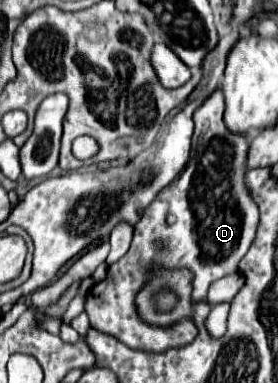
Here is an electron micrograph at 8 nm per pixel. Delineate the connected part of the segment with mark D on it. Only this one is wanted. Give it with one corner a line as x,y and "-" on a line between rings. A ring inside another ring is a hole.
215,91
203,107
199,107
193,115
195,119
195,133
193,133
193,153
187,163
187,167
165,187
157,193
157,197
151,201
151,205
143,211
139,223
135,225
135,235
129,251
113,265
107,267
107,275
103,281
95,283
85,297
85,313
89,315
91,327
95,331
103,331
105,335
111,335
125,343
131,349
139,351
149,351
149,353
163,353
167,349
177,349
189,345
197,337
197,327
191,317
185,317
169,327
157,327
149,325
147,321
141,319
137,307
135,307
135,297
137,293
149,283
149,271
153,269
187,269
193,273
193,291
191,291
191,301
207,301
207,291
209,285
229,273
237,271
239,261
243,255
249,251
255,231
259,225
259,209
251,197
251,191
245,183
247,175
247,149
249,141
245,135
231,133
223,121
223,111
225,111
225,99
223,91
-
161,241
165,247
157,249
155,243

